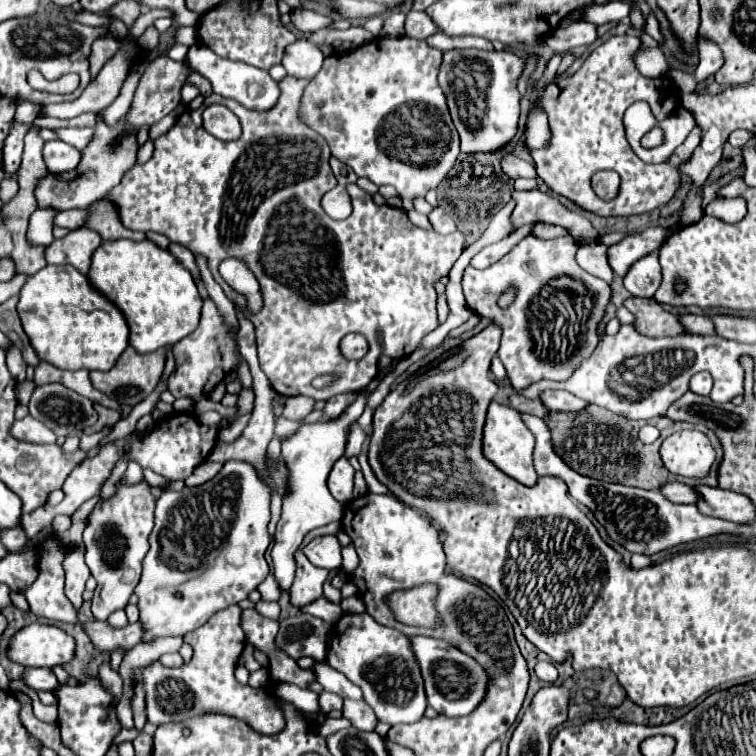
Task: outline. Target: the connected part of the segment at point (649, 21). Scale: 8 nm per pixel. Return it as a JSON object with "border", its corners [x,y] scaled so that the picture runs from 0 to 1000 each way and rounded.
{"border":[[[857,16],[857,21],[854,21],[852,42],[857,42],[873,61],[878,58],[878,50],[876,50],[876,42],[873,42],[873,32],[870,32],[870,26],[868,26],[868,21],[862,16]]]}

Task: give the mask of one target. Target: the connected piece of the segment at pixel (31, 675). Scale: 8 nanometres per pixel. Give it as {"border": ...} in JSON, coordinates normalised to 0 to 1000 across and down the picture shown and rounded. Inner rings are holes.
{"border":[[[34,884],[29,897],[48,913],[71,913],[77,907],[77,899],[66,884]]]}

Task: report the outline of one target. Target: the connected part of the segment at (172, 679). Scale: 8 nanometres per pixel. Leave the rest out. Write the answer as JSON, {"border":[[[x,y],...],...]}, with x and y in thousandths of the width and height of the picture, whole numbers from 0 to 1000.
{"border":[[[302,802],[286,810],[270,828],[249,836],[243,847],[257,857],[257,870],[238,884],[220,884],[204,876],[188,886],[193,910],[193,942],[196,955],[214,960],[222,955],[246,955],[249,950],[291,942],[299,947],[331,955],[344,971],[368,971],[378,960],[370,929],[349,910],[331,910],[315,905],[310,897],[312,873],[323,860],[323,833],[317,831],[317,802]]]}

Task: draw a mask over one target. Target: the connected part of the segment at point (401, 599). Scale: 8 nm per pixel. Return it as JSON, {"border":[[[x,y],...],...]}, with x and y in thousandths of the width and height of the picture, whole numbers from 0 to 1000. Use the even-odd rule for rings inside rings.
{"border":[[[550,775],[545,780],[519,786],[513,796],[529,823],[545,828],[574,828],[582,823],[574,807],[577,783],[577,775]]]}

